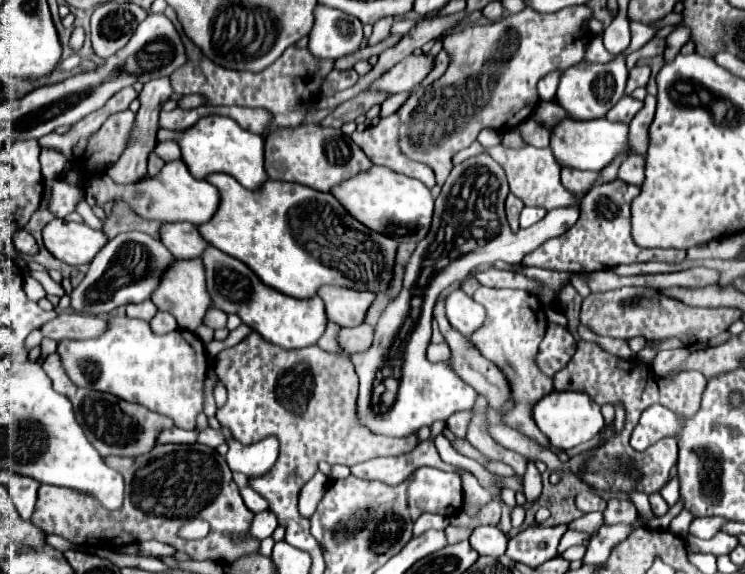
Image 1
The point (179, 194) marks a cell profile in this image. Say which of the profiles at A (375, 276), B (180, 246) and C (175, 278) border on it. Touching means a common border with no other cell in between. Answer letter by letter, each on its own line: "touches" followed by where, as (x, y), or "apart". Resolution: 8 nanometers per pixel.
A: touches (218, 200)
B: touches (180, 221)
C: apart

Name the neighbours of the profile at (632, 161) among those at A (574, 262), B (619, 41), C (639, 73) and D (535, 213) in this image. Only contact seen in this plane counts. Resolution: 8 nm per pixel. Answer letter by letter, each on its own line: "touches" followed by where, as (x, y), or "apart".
A: touches (628, 182)
B: apart
C: apart
D: apart

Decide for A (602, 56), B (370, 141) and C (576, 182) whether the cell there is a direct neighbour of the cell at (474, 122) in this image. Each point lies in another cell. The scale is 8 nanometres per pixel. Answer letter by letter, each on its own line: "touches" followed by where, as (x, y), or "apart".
A: touches (586, 47)
B: touches (407, 156)
C: apart

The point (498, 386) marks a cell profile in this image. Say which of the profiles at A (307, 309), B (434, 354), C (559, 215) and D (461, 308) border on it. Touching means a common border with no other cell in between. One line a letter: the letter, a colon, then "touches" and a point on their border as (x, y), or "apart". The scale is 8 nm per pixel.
A: apart
B: touches (449, 350)
C: touches (461, 378)
D: touches (450, 323)

